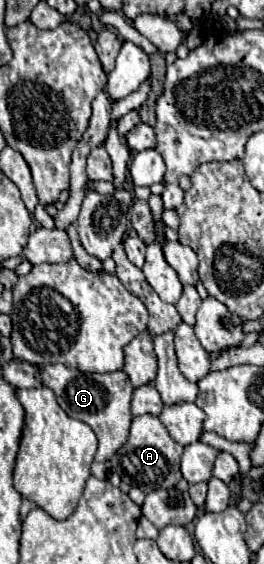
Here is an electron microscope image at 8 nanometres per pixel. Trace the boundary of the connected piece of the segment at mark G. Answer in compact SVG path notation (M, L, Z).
M36 365L36 369L38 369L36 379L54 391L56 401L66 411L66 415L88 423L96 433L98 451L94 459L108 461L128 439L128 431L132 423L130 399L134 387L130 385L130 393L128 393L128 375L124 371L82 373L78 369L68 369L64 365Z

